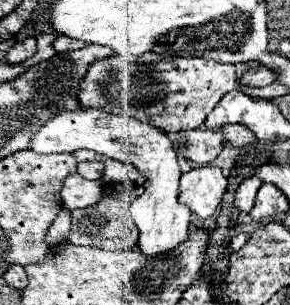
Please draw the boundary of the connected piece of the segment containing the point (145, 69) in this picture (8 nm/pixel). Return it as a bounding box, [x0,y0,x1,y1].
[78,54,238,132]

